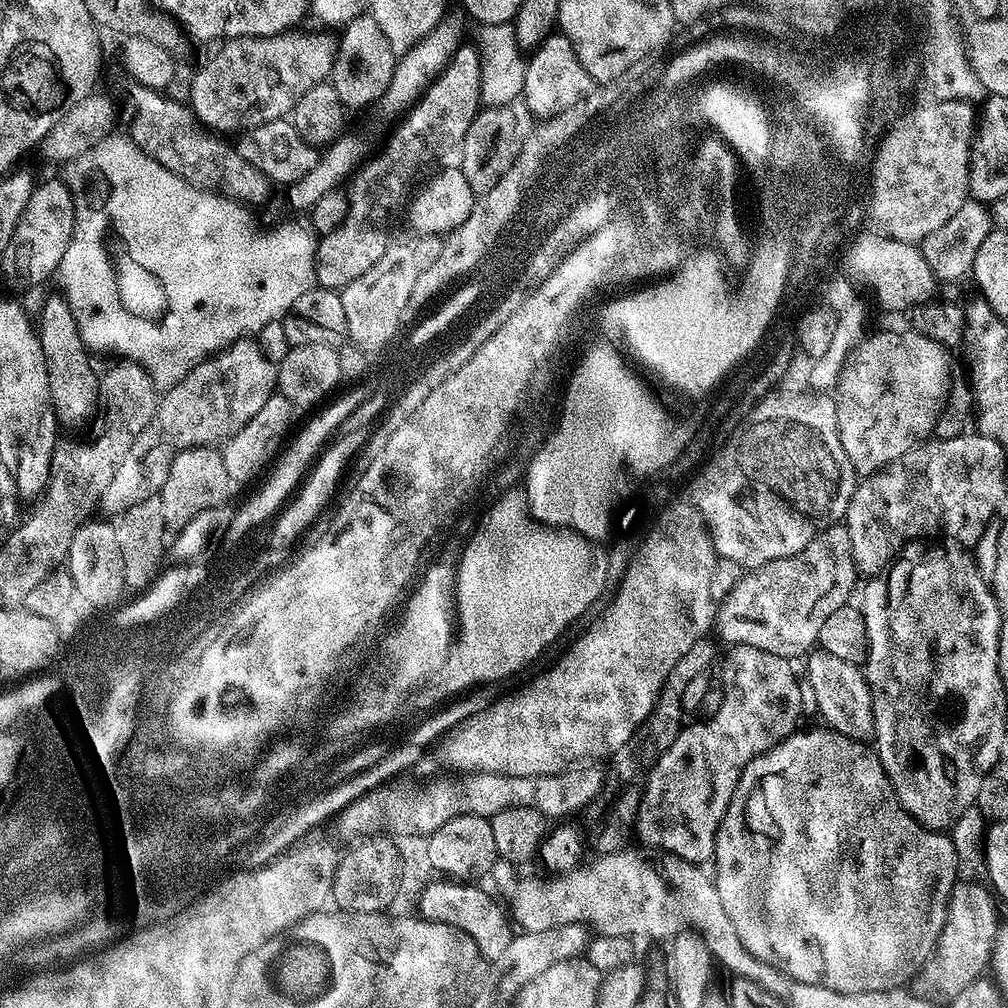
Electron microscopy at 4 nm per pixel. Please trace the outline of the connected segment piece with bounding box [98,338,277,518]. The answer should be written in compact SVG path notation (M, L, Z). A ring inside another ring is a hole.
M248 338L236 340L229 348L224 348L215 356L200 361L176 385L167 389L159 397L154 418L150 418L146 430L142 430L142 434L134 438L134 446L130 446L126 458L122 458L122 466L118 466L118 471L115 472L114 479L110 481L110 486L106 486L98 505L101 513L104 511L106 515L112 516L108 518L119 518L124 513L135 510L138 502L159 493L160 487L166 482L166 474L170 472L174 458L182 454L182 450L223 445L224 441L231 438L238 429L246 426L250 418L254 418L254 414L277 391L277 365L260 353L259 343L251 344L252 342Z

